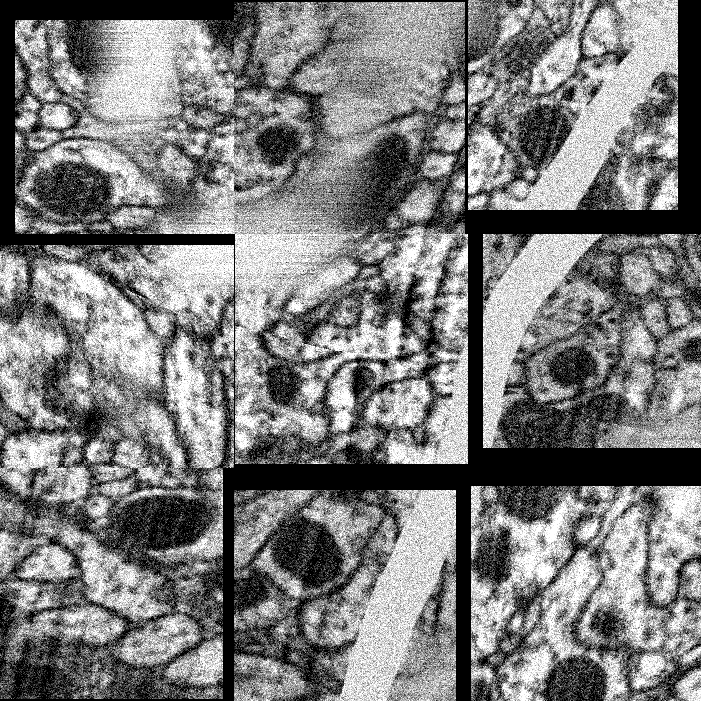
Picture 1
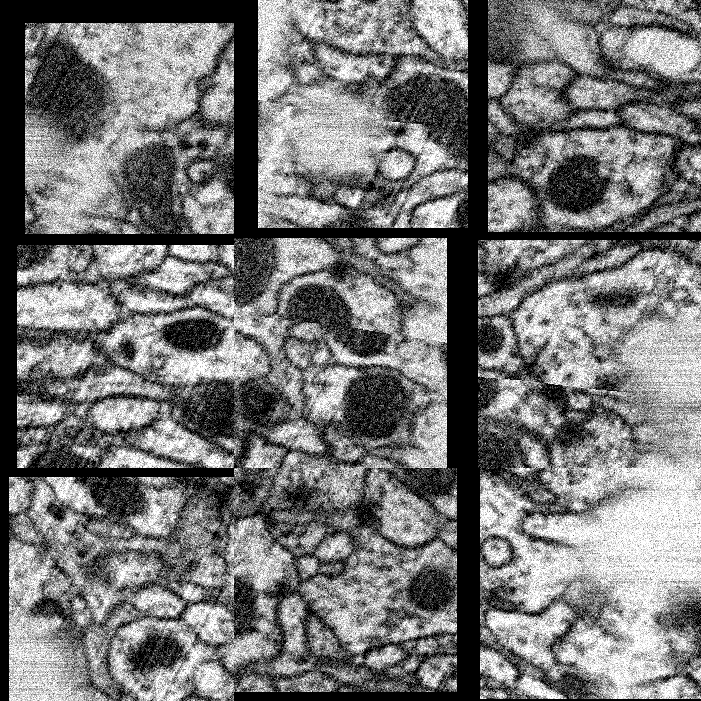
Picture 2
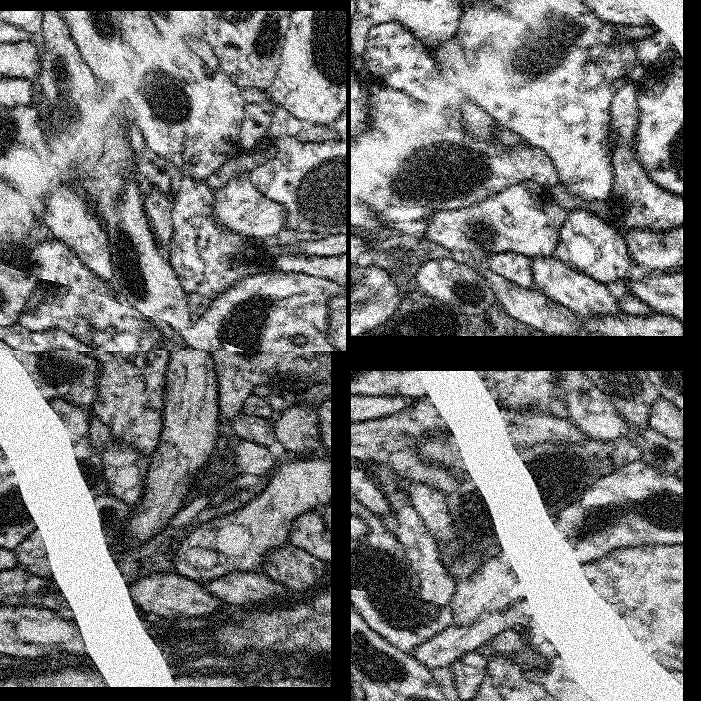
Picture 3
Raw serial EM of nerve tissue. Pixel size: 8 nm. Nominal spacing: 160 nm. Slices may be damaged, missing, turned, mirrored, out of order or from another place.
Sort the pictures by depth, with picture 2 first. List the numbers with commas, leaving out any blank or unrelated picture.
2, 1, 3

